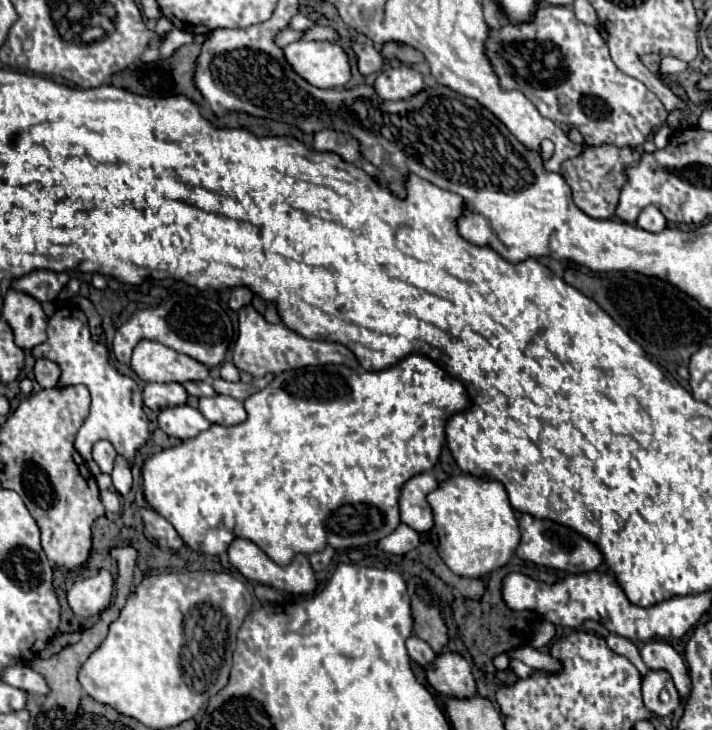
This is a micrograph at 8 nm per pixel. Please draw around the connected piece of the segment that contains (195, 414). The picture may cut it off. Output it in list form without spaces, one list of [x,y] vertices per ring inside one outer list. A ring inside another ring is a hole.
[[[189,404],[161,410],[157,416],[157,424],[167,436],[175,436],[181,440],[195,438],[199,432],[211,426],[211,422],[197,408],[191,408]]]

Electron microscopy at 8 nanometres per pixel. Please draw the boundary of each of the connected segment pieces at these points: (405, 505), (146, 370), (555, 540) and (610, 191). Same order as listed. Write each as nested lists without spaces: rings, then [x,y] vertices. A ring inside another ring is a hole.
[[[423,472],[405,482],[399,508],[401,520],[417,532],[429,532],[433,528],[431,506],[427,504],[427,494],[435,490],[439,484],[431,472]]]
[[[143,340],[135,346],[131,368],[145,382],[187,382],[207,380],[209,376],[209,368],[201,362],[153,340]]]
[[[523,514],[523,518],[519,520],[519,528],[521,528],[521,544],[517,548],[517,556],[521,560],[529,560],[533,564],[563,570],[569,574],[591,572],[603,562],[603,556],[595,544],[591,544],[587,538],[583,538],[575,530],[565,528],[557,522],[539,520],[539,518],[533,518],[529,514]]]
[[[585,146],[585,152],[577,158],[569,158],[561,164],[559,174],[573,190],[573,202],[591,218],[613,218],[615,206],[619,202],[619,190],[625,184],[623,168],[639,162],[639,152],[633,148],[615,148],[615,146]]]

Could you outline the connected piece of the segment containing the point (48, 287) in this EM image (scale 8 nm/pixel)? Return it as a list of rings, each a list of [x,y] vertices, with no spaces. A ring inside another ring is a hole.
[[[35,270],[35,272],[15,280],[13,288],[21,290],[25,294],[31,294],[39,302],[45,302],[45,300],[55,300],[59,296],[59,292],[65,288],[67,282],[69,282],[69,274],[67,272]]]

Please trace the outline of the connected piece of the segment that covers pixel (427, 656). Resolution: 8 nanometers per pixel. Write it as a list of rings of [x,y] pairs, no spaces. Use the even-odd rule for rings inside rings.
[[[411,636],[407,640],[407,650],[409,650],[409,656],[411,660],[415,660],[419,666],[429,666],[433,660],[435,660],[435,652],[427,646],[427,642],[419,640],[417,636]]]

